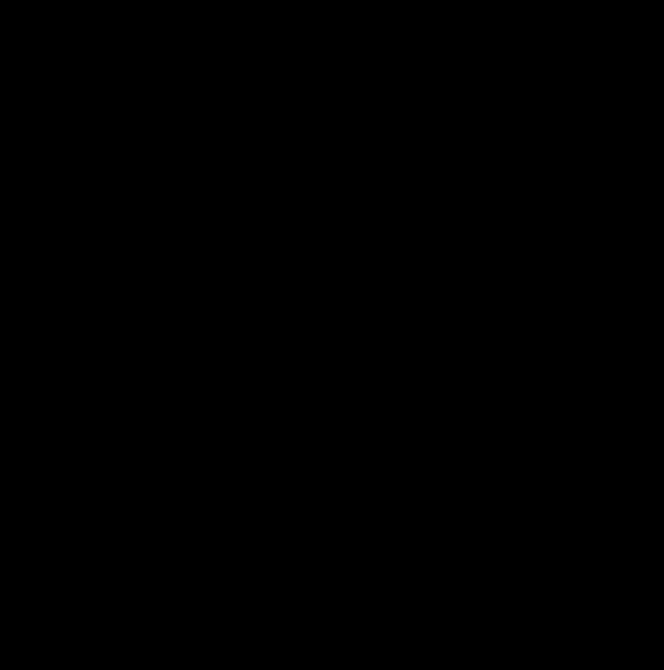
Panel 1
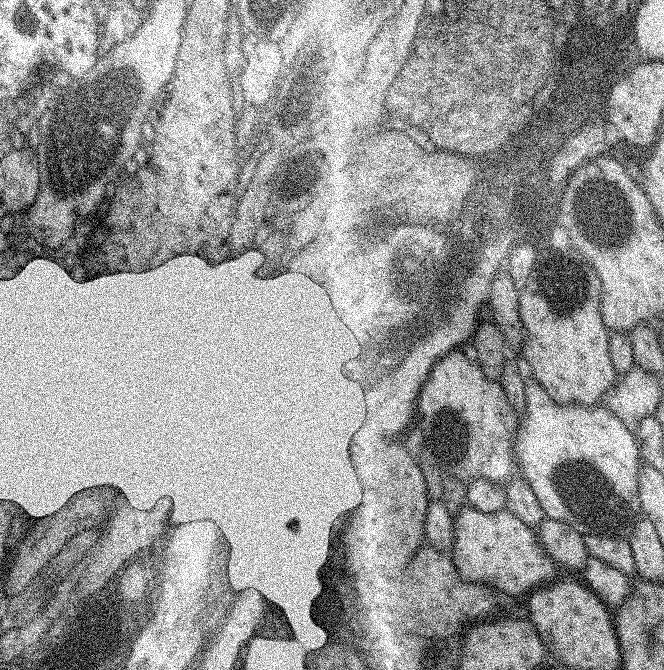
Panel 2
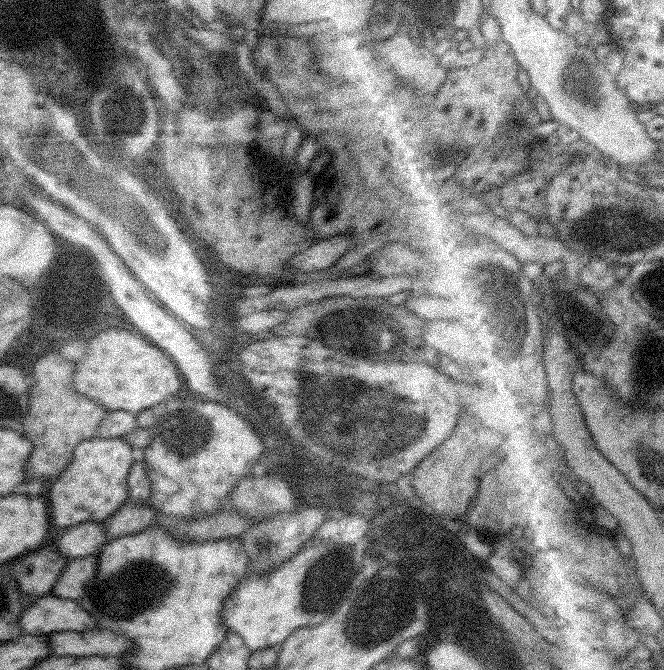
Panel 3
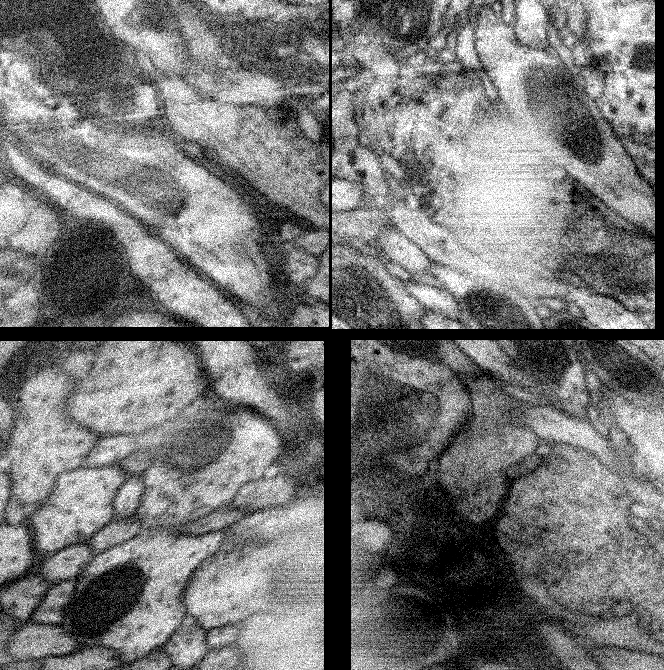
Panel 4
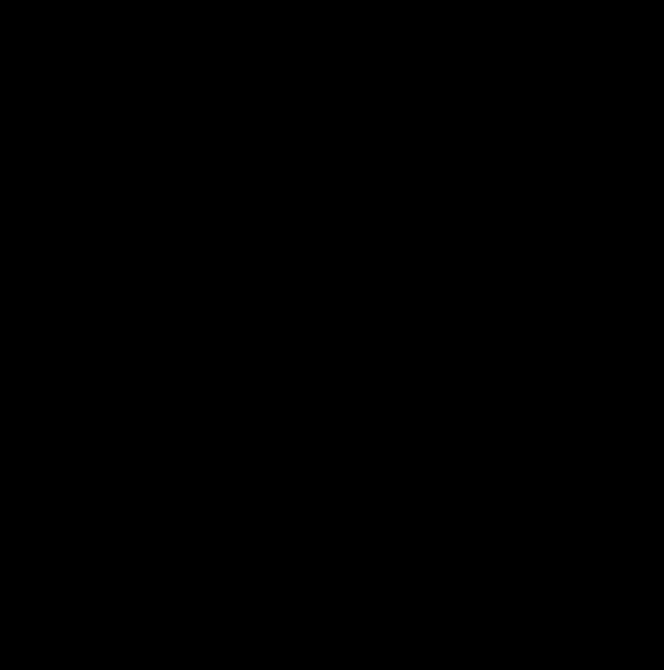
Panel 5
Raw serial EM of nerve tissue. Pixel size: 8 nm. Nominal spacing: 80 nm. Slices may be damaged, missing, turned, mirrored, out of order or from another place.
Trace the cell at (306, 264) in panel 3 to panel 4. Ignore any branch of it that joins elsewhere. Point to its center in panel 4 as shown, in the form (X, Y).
(337, 195)

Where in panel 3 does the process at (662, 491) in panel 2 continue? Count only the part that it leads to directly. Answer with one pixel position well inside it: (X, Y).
(99, 642)

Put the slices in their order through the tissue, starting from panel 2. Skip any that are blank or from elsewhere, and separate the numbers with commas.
2, 4, 3

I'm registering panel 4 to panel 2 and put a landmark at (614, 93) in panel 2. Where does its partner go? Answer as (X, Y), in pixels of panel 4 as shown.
(528, 664)

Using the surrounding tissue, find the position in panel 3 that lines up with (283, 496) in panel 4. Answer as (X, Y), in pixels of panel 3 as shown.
(289, 495)

